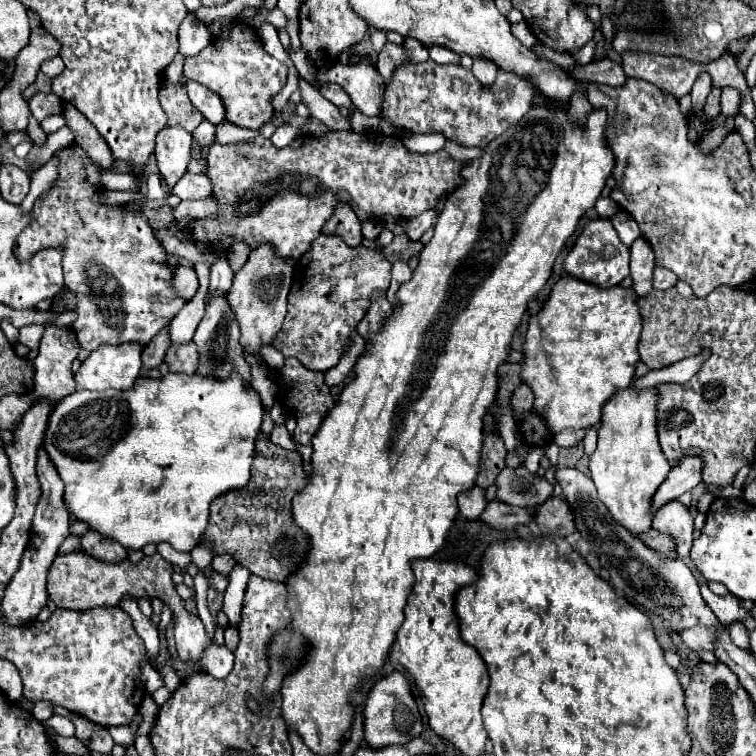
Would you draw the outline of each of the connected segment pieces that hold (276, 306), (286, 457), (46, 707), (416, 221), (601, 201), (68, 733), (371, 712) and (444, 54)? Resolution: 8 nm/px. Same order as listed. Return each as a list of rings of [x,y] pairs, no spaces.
[[[259,245],[243,265],[239,273],[235,273],[233,287],[227,293],[227,301],[233,307],[235,319],[241,329],[241,347],[253,355],[261,355],[259,349],[263,345],[271,345],[281,323],[287,313],[287,293],[293,281],[293,267],[285,263],[285,259],[275,257],[271,245]]]
[[[263,431],[257,435],[257,445],[247,487],[227,491],[225,495],[213,499],[205,537],[213,539],[215,553],[231,553],[235,561],[247,567],[253,575],[271,581],[285,581],[289,573],[301,567],[305,555],[309,553],[309,535],[293,523],[291,513],[293,495],[301,491],[307,475],[303,471],[301,455],[271,443]]]
[[[35,701],[31,713],[33,713],[33,717],[35,717],[37,721],[43,723],[43,721],[47,721],[47,719],[53,715],[53,707],[51,707],[49,701]]]
[[[429,209],[421,215],[407,219],[404,223],[404,231],[412,241],[418,241],[421,236],[434,225],[435,217],[437,216],[434,209]]]
[[[599,197],[595,203],[595,210],[599,216],[603,218],[609,218],[613,213],[618,210],[618,206],[615,205],[612,199],[609,197]]]
[[[53,715],[45,725],[53,727],[53,729],[55,729],[55,733],[57,733],[57,735],[61,735],[61,737],[73,737],[73,735],[75,735],[75,725],[73,725],[73,721],[71,721],[69,717]]]
[[[391,671],[383,675],[369,691],[365,707],[363,707],[363,729],[365,729],[365,741],[371,749],[381,749],[387,745],[405,745],[413,737],[417,737],[423,729],[421,715],[417,709],[417,703],[411,695],[409,681],[403,673]]]
[[[431,45],[429,47],[429,57],[435,61],[435,63],[443,63],[443,65],[459,65],[459,55],[451,49],[445,49],[445,47],[439,47],[439,45]]]

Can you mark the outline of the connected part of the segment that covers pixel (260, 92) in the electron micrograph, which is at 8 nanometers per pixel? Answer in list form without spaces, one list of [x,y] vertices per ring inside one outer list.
[[[237,23],[233,27],[231,39],[211,41],[205,51],[195,57],[185,59],[183,75],[185,79],[193,79],[213,93],[217,93],[225,105],[225,119],[237,127],[259,129],[273,115],[271,97],[283,89],[287,83],[287,67],[273,59],[267,51],[263,51],[263,43],[259,35],[247,27]]]

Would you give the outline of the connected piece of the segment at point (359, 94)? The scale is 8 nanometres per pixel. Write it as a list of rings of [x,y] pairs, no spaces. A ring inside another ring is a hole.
[[[361,59],[355,65],[343,65],[333,63],[329,71],[317,71],[315,73],[315,85],[321,87],[327,83],[337,83],[345,89],[345,93],[351,97],[351,103],[369,117],[381,117],[381,99],[385,93],[385,81],[375,69],[375,65],[369,63],[369,59]]]

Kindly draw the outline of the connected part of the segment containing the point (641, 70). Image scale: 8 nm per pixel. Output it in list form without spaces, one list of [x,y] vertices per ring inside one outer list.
[[[623,53],[623,69],[627,77],[637,77],[653,83],[665,93],[675,95],[677,99],[691,91],[693,81],[701,71],[715,71],[719,63],[689,63],[681,57],[649,55],[649,53]]]

